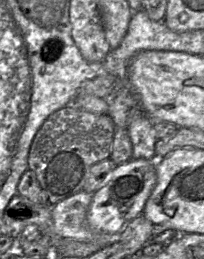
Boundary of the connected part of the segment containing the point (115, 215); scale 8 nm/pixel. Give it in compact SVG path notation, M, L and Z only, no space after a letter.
M154 156L150 160L130 159L117 165L110 180L93 193L92 201L87 211L89 226L98 233L119 233L123 227L143 212L146 201L156 184L156 164L162 157Z

